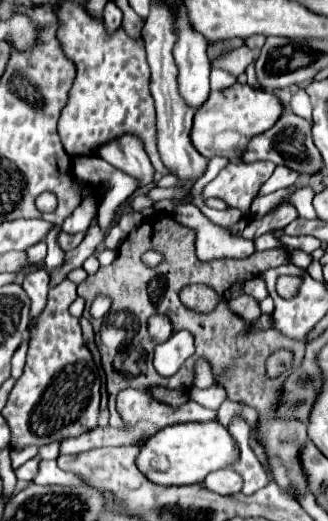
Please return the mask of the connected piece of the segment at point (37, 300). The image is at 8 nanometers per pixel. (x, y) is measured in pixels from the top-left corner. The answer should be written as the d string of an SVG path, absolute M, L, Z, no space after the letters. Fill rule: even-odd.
M37 270L25 278L21 284L31 300L31 320L37 320L47 304L47 290L49 290L49 274L45 270Z

